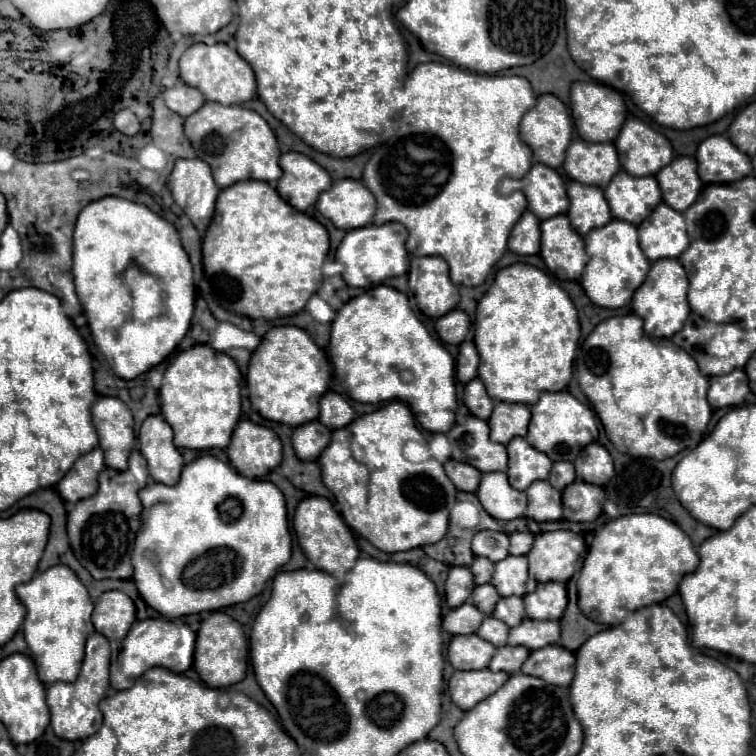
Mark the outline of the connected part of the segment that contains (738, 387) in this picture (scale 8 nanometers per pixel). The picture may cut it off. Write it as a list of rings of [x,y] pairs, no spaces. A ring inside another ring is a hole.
[[[735,369],[727,375],[711,377],[707,399],[711,407],[733,407],[733,405],[741,405],[747,393],[749,393],[747,375],[743,369]]]

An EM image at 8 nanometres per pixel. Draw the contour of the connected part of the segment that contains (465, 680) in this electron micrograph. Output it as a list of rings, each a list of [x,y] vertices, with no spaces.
[[[489,669],[455,671],[455,675],[449,679],[451,699],[455,705],[467,711],[475,707],[479,701],[493,695],[507,679],[509,679],[509,673],[505,671],[499,671],[499,673],[493,673]]]

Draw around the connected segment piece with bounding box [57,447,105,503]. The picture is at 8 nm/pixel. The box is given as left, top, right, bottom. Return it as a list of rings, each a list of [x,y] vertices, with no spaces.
[[[97,447],[89,451],[87,455],[81,455],[75,461],[75,467],[57,483],[57,491],[63,497],[63,501],[77,503],[81,499],[87,499],[95,495],[99,489],[99,473],[105,469],[103,451]]]

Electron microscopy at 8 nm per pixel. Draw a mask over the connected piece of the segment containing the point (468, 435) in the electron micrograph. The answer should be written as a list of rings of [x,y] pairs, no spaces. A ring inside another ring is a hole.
[[[467,417],[463,425],[455,425],[447,433],[453,445],[453,459],[469,463],[481,473],[507,471],[507,449],[489,439],[489,425],[483,419]]]

